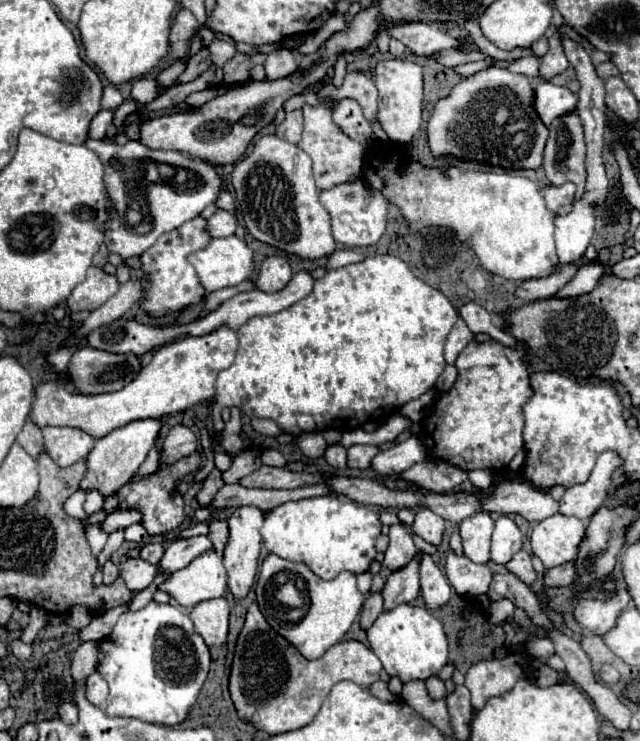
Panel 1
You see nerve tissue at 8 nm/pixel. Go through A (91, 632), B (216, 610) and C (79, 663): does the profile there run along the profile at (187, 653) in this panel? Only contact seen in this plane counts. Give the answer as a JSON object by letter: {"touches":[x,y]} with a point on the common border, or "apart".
{"A":{"touches":[113,626]},"B":{"touches":[196,631]},"C":{"touches":[97,655]}}

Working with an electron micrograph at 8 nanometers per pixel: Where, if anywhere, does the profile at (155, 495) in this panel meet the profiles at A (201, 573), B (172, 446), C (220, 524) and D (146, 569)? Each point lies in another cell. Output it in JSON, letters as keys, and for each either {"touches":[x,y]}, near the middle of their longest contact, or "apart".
{"A":"apart","B":{"touches":[178,459]},"C":"apart","D":"apart"}

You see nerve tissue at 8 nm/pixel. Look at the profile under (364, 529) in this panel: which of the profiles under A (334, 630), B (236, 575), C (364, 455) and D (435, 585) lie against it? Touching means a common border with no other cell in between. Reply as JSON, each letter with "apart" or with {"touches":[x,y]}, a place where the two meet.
{"A":{"touches":[310,568]},"B":{"touches":[260,530]},"C":"apart","D":"apart"}

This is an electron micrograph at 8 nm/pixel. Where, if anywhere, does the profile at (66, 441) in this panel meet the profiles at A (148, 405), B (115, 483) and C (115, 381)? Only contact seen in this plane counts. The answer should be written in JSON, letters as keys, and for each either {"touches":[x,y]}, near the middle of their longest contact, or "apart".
{"A":{"touches":[73,427]},"B":{"touches":[90,449]},"C":"apart"}

